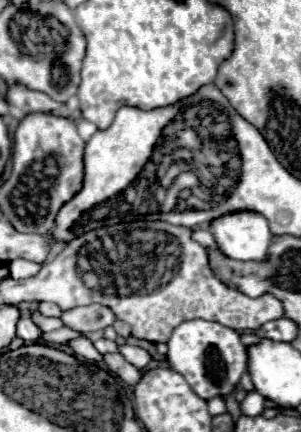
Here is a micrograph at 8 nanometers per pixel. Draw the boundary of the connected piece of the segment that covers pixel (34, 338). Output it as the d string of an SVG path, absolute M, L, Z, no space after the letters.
M32 310L22 312L22 318L20 318L20 322L18 322L16 336L20 336L26 344L42 342L42 330L34 324L34 320L32 320Z

